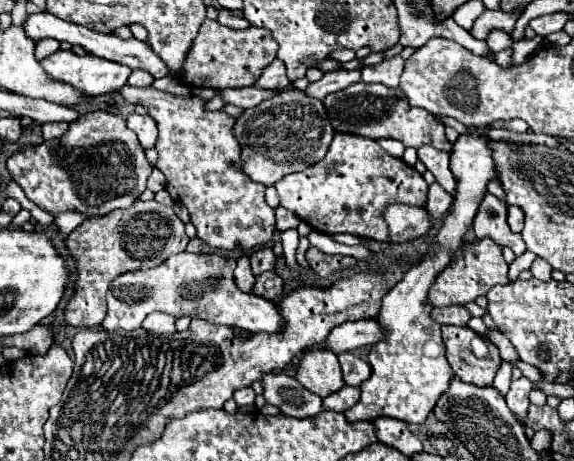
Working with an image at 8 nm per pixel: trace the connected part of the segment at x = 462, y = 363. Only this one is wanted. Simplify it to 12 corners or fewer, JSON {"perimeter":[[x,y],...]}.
{"perimeter":[[442,326],[446,360],[462,382],[492,384],[502,364],[490,340],[488,358],[478,360],[468,326]]}

